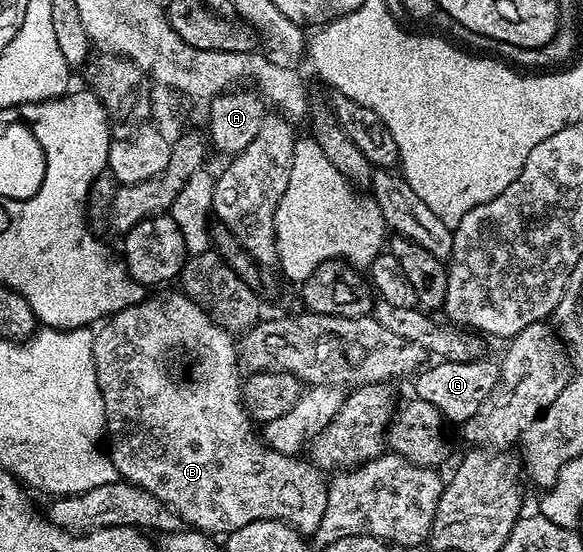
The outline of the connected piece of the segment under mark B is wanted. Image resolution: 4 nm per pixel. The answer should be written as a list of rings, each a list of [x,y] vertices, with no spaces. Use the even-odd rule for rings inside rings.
[[[169,290],[158,291],[161,292],[158,296],[150,295],[139,304],[112,313],[93,337],[107,451],[118,477],[155,494],[190,529],[198,532],[228,534],[239,530],[239,526],[247,526],[247,522],[284,520],[302,534],[316,533],[319,522],[323,522],[323,510],[327,510],[326,477],[321,477],[324,475],[308,459],[285,456],[262,442],[258,433],[256,436],[249,432],[251,421],[241,398],[242,373],[234,370],[225,376],[223,369],[203,362],[195,370],[195,382],[173,382],[173,372],[169,369],[173,340],[181,348],[194,348],[199,359],[217,359],[221,364],[238,355],[238,345],[228,331],[219,330],[205,309],[183,291],[165,291]],[[245,452],[249,452],[249,476],[241,472],[241,480],[221,480],[221,464],[229,464],[237,456],[245,460]]]

